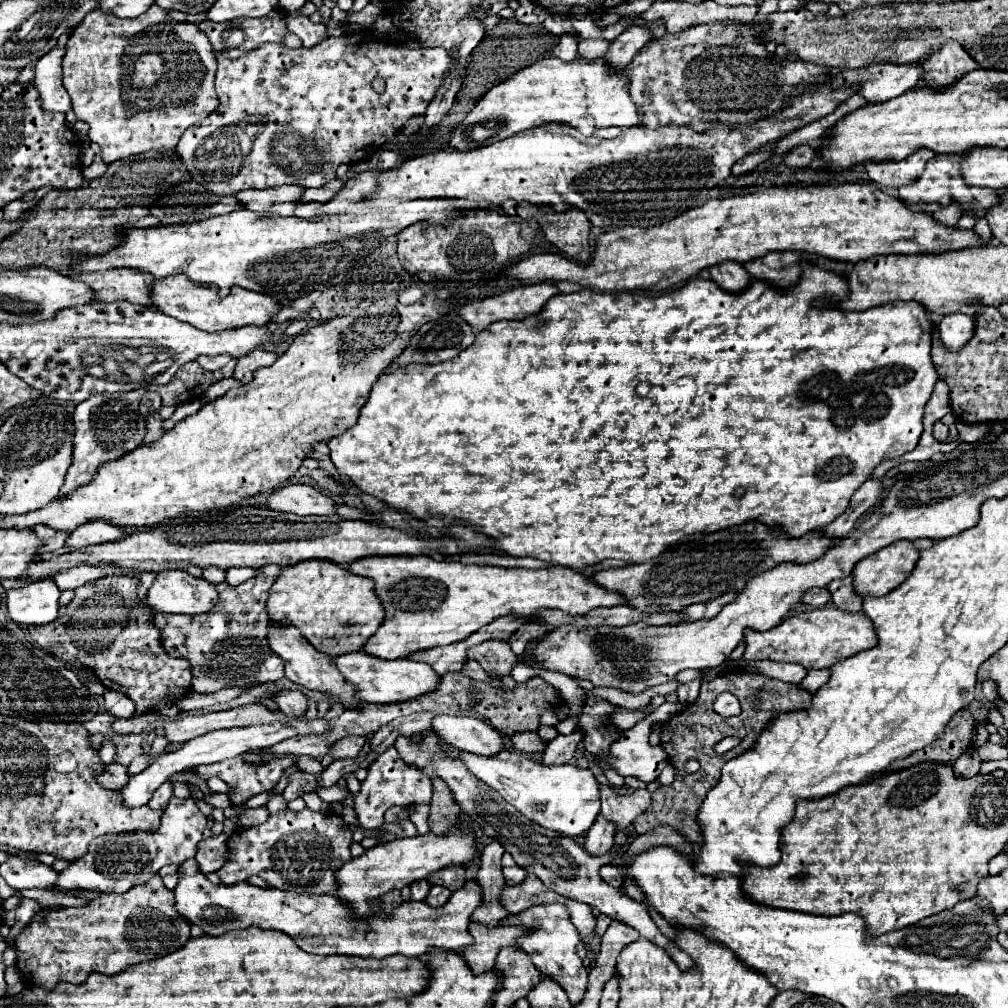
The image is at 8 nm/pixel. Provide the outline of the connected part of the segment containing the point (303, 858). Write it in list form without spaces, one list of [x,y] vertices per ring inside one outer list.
[[[304,808],[300,812],[284,810],[272,814],[268,822],[252,828],[242,828],[232,834],[228,844],[232,844],[232,860],[224,868],[220,868],[220,880],[224,884],[236,884],[248,880],[250,876],[264,878],[272,888],[292,890],[292,892],[312,892],[312,894],[332,894],[336,892],[336,872],[350,860],[350,844],[352,832],[342,830],[344,820],[332,812],[314,812]]]

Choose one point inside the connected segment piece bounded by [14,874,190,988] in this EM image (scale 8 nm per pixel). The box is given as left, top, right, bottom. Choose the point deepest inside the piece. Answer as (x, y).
(106, 936)

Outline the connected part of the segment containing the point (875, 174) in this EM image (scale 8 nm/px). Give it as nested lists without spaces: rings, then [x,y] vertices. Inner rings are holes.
[[[918,148],[914,154],[900,162],[884,162],[884,164],[864,164],[868,170],[870,180],[878,182],[882,188],[900,188],[904,184],[910,184],[920,176],[926,162],[934,156],[928,148]]]

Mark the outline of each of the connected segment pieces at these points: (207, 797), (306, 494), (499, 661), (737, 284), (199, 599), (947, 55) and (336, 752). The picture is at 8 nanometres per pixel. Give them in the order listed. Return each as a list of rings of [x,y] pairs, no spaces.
[[[210,792],[210,794],[204,794],[204,802],[208,802],[210,806],[214,808],[230,808],[232,802],[230,802],[230,796],[228,794],[222,794],[222,792]]]
[[[294,484],[294,486],[284,486],[276,490],[270,496],[268,506],[278,512],[294,512],[300,516],[306,516],[306,514],[334,516],[336,514],[336,502],[328,494],[322,494],[320,490],[308,484]]]
[[[486,640],[468,650],[468,658],[474,658],[484,672],[510,676],[512,668],[518,664],[518,656],[512,652],[508,642]]]
[[[726,260],[726,262],[720,262],[716,266],[710,266],[708,272],[710,272],[712,280],[716,284],[720,284],[720,288],[730,290],[730,292],[738,292],[740,288],[746,288],[748,280],[750,280],[750,276],[742,268],[742,264],[732,262],[732,260]]]
[[[186,570],[158,572],[154,584],[146,594],[146,602],[156,612],[172,614],[202,614],[220,600],[216,586],[204,578],[194,578]]]
[[[956,42],[942,44],[924,60],[928,60],[928,80],[924,80],[924,86],[932,88],[948,86],[962,74],[978,68],[978,64],[968,56],[968,52]]]
[[[346,736],[346,738],[340,738],[338,742],[334,742],[328,748],[328,754],[332,758],[356,758],[366,740],[368,738],[364,738],[364,736]]]

